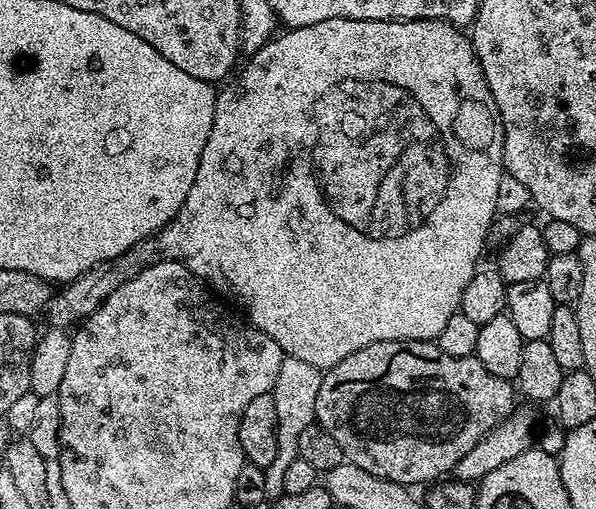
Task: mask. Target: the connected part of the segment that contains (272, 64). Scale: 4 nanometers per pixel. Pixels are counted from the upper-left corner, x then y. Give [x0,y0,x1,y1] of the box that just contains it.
[45,17,505,371]

